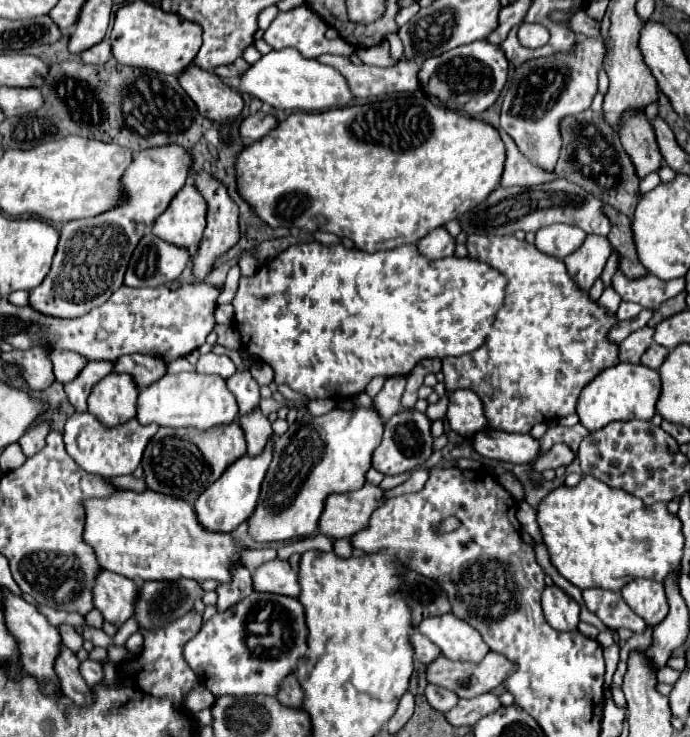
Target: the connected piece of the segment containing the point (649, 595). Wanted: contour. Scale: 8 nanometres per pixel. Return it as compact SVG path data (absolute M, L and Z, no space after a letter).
M635 579L621 589L625 603L641 617L647 625L655 627L667 617L669 603L663 583L651 579Z

